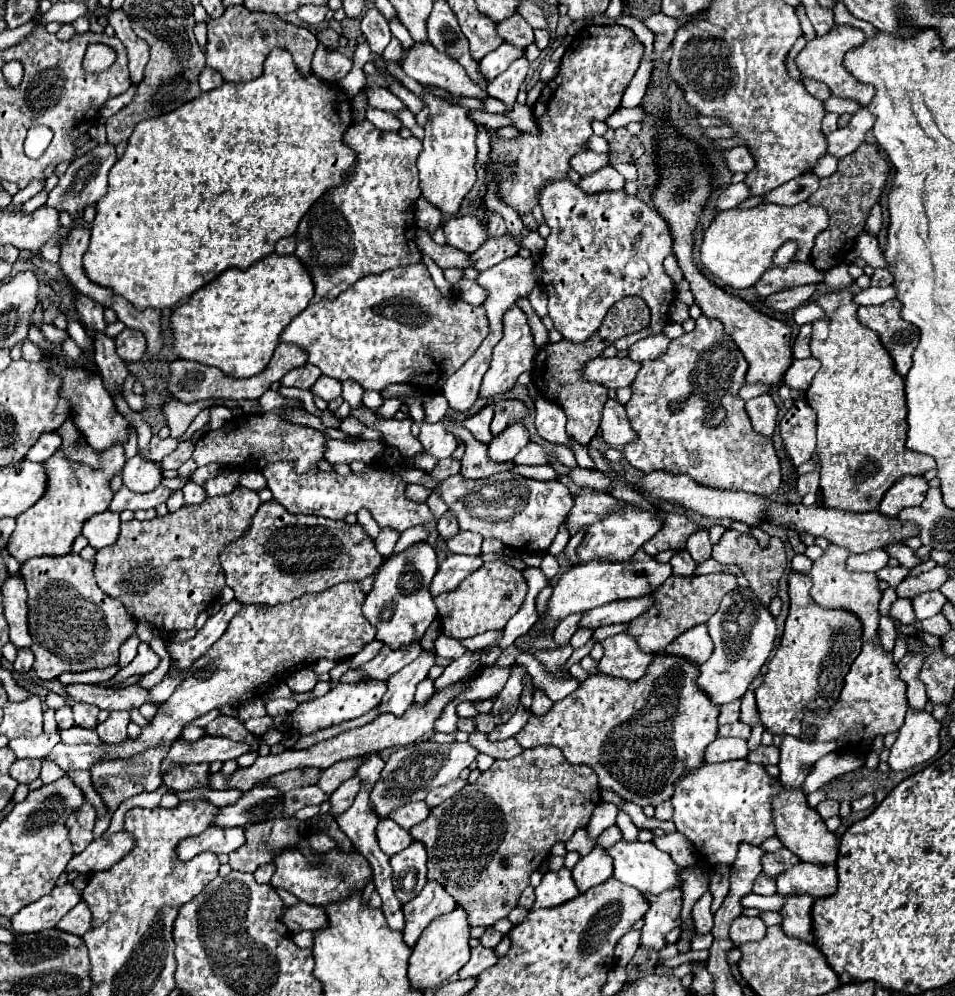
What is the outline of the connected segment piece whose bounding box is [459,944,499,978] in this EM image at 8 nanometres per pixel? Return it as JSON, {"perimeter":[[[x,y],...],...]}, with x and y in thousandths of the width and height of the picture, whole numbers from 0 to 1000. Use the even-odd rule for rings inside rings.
{"perimeter":[[[497,950],[495,954],[493,954],[493,964],[481,974],[481,982],[497,982],[497,980],[502,980],[506,974],[510,974],[510,972],[514,972],[514,970],[518,970],[520,968],[520,958],[516,956],[516,954],[512,954],[512,952],[508,952],[508,950]]]}

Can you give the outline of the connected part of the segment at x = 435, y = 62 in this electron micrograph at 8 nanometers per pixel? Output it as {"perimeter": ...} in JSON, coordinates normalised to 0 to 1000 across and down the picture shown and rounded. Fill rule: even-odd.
{"perimeter":[[[451,44],[432,46],[422,62],[422,72],[441,84],[451,84],[466,90],[474,98],[512,98],[512,94],[489,76],[481,62],[455,50]]]}

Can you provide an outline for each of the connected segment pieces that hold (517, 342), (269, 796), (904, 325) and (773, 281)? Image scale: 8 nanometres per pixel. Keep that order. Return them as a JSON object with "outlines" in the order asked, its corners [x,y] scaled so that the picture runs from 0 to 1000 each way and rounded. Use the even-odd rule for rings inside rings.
{"outlines":[[[[533,309],[529,315],[527,315],[527,339],[525,343],[516,349],[516,357],[514,357],[514,365],[512,365],[512,371],[508,373],[506,378],[506,384],[504,384],[504,400],[508,402],[516,402],[518,398],[523,396],[529,396],[533,394],[541,380],[548,376],[548,373],[554,373],[556,367],[558,367],[558,359],[562,355],[562,347],[558,343],[558,335],[554,331],[554,325],[552,325],[552,317],[541,309]]],[[[271,787],[254,797],[246,807],[229,811],[221,829],[229,831],[259,831],[277,823],[294,821],[296,815],[296,795],[282,787]]],[[[931,301],[923,307],[899,307],[897,321],[920,335],[923,345],[935,359],[941,378],[950,378],[954,357],[962,345],[962,329],[943,319],[943,303]]],[[[849,263],[826,265],[822,269],[803,271],[791,285],[791,291],[795,293],[795,297],[803,299],[818,291],[841,287],[841,285],[858,285],[860,281],[862,281],[862,275],[858,275],[858,271],[849,267]]]]}

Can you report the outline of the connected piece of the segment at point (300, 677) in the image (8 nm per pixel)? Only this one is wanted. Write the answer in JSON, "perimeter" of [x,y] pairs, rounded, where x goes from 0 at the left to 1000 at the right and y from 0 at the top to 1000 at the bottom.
{"perimeter":[[[319,671],[319,673],[313,673],[309,675],[303,683],[301,683],[301,689],[307,693],[307,697],[317,697],[317,695],[326,695],[330,691],[332,683],[330,683],[330,675],[326,671]]]}

